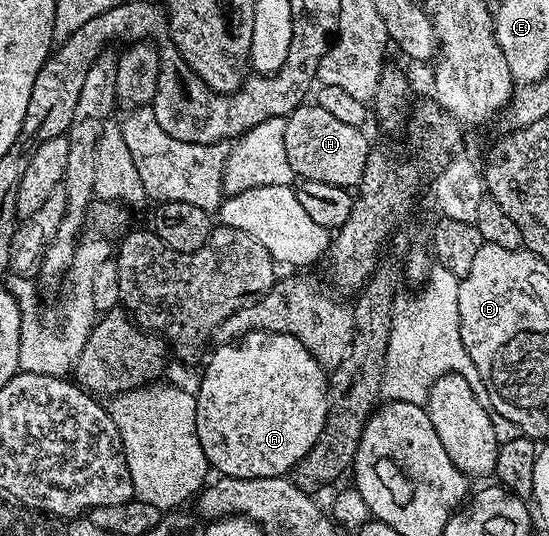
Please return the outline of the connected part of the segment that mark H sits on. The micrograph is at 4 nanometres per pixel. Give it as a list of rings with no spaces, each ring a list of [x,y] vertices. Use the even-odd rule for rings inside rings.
[[[315,102],[301,104],[290,116],[285,117],[285,133],[283,142],[287,146],[287,162],[291,162],[291,170],[294,177],[302,180],[314,180],[315,182],[327,182],[331,186],[339,186],[346,190],[356,189],[363,178],[364,166],[371,149],[371,141],[364,136],[364,131],[355,126],[347,126],[347,122],[339,122],[323,106]]]

